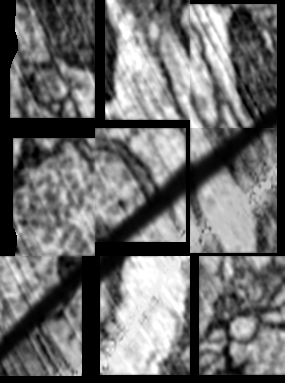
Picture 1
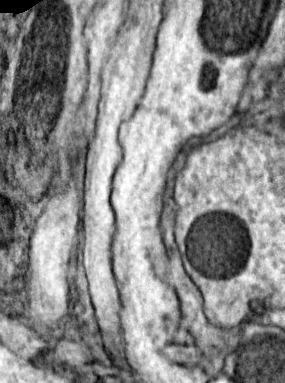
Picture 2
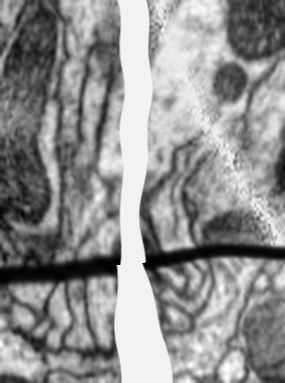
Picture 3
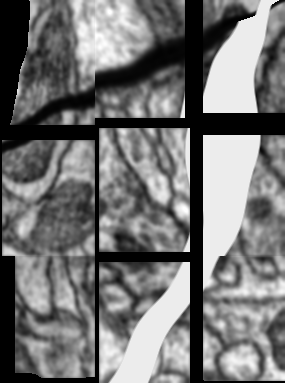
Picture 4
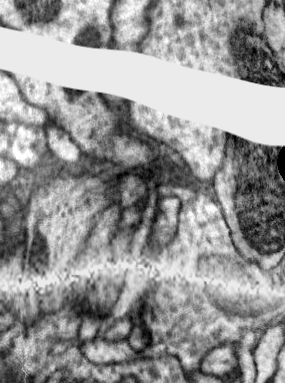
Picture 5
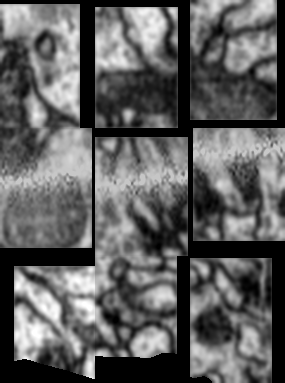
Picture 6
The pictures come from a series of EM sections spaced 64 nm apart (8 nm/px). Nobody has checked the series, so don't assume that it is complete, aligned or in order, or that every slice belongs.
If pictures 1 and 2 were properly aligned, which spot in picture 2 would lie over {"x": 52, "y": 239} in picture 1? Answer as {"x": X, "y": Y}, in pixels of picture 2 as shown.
{"x": 278, "y": 202}

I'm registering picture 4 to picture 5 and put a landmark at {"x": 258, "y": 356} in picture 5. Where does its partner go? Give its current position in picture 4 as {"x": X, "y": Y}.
{"x": 72, "y": 289}

